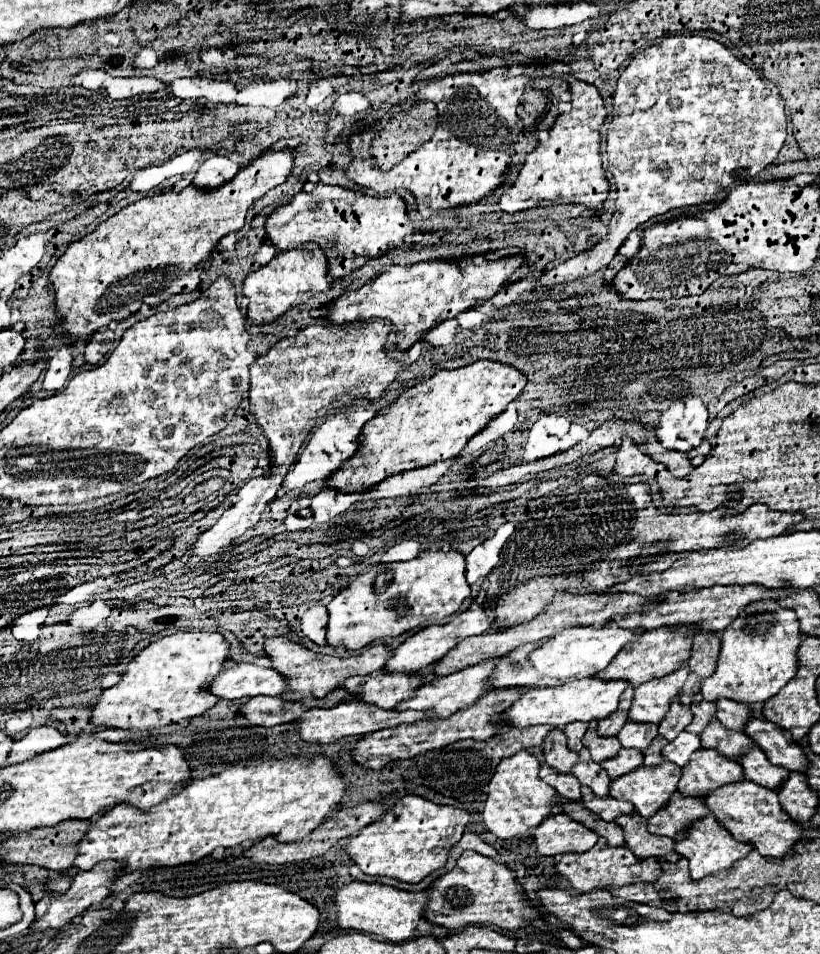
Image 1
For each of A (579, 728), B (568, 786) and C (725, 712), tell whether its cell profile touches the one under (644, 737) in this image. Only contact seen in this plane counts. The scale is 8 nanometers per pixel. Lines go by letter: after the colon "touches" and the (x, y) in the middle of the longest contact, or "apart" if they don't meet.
A: apart
B: apart
C: apart

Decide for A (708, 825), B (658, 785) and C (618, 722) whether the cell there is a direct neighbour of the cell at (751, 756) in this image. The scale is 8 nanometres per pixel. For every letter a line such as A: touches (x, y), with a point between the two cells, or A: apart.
A: apart
B: apart
C: apart

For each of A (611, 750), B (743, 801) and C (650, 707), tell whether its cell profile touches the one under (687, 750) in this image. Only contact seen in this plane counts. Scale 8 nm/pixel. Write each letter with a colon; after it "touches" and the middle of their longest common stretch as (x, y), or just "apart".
A: apart
B: apart
C: apart

